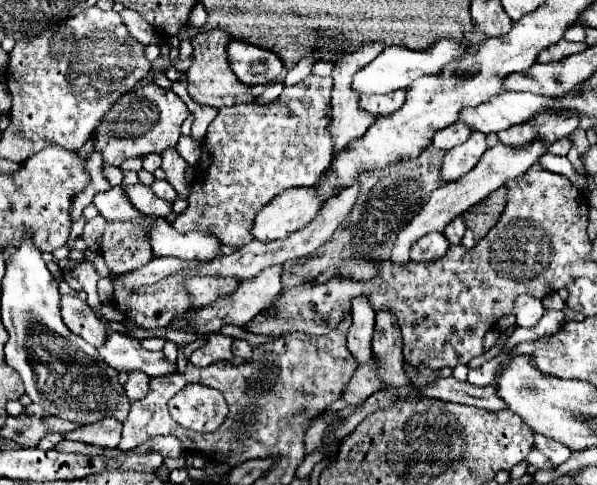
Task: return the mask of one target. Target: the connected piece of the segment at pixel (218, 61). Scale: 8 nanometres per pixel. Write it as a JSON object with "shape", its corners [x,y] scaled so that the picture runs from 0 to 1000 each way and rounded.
{"shape":[[[350,60],[320,80],[323,93],[323,134],[313,142],[313,184],[317,196],[333,212],[333,216],[350,216],[350,221],[377,221],[377,216],[400,216],[400,212],[420,212],[420,179],[404,171],[390,151],[380,130],[380,109],[377,97],[384,89],[384,72],[367,60]]]}

